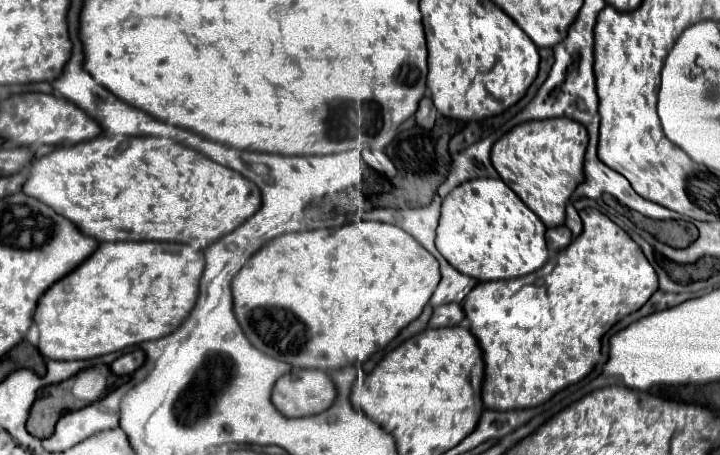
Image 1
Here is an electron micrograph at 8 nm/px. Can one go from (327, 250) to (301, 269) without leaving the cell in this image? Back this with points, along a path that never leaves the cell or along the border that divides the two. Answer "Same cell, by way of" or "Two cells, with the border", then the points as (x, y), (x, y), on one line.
Same cell, by way of (313, 273)

